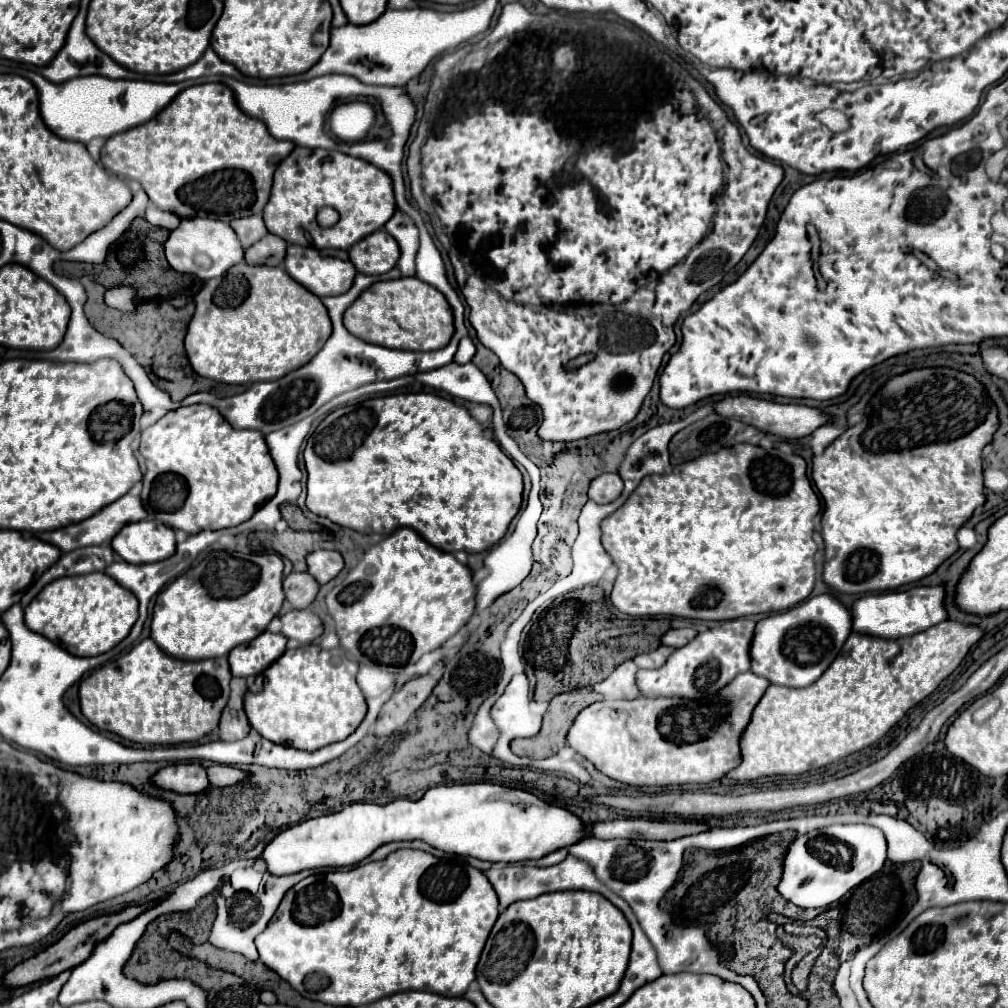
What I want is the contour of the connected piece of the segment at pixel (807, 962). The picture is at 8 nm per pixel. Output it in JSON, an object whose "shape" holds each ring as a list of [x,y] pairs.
{"shape":[[[820,947],[819,949],[815,949],[815,951],[811,951],[809,955],[805,955],[805,957],[795,965],[791,979],[793,979],[793,985],[795,985],[799,991],[805,991],[805,987],[807,987],[807,977],[809,977],[809,971],[811,971],[811,965],[813,965],[813,961],[817,959],[817,955],[821,953],[822,949],[823,947]]]}

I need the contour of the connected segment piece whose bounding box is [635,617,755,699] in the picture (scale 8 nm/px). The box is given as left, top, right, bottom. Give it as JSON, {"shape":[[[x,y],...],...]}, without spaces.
{"shape":[[[733,619],[723,621],[721,625],[699,633],[689,645],[675,649],[669,655],[669,661],[661,669],[639,669],[637,687],[643,697],[687,697],[687,699],[707,699],[713,693],[719,693],[733,677],[749,671],[749,645],[753,637],[755,621],[751,619]]]}

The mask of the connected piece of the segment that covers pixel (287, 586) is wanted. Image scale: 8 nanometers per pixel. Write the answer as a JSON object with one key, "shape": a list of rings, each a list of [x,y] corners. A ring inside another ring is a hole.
{"shape":[[[289,573],[283,579],[283,591],[285,599],[295,607],[295,609],[305,609],[313,603],[319,583],[309,575],[309,573]]]}

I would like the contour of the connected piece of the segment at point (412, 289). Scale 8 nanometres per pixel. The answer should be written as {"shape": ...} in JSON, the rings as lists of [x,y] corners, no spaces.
{"shape":[[[417,277],[373,283],[345,311],[343,323],[355,337],[367,343],[407,351],[437,351],[445,347],[455,333],[453,309],[445,295]]]}

